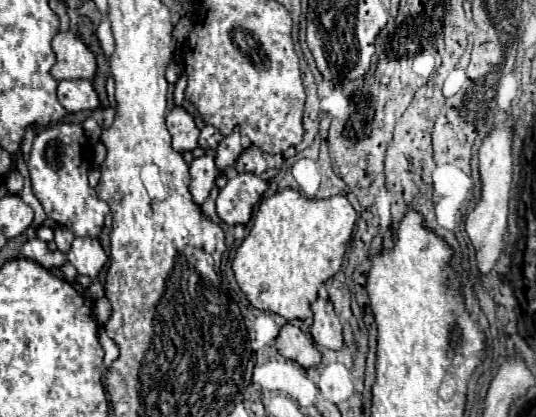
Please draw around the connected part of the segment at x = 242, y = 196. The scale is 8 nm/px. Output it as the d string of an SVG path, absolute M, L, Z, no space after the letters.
M238 173L226 183L216 199L216 213L228 225L248 223L254 205L262 199L266 191L266 181L254 173Z

